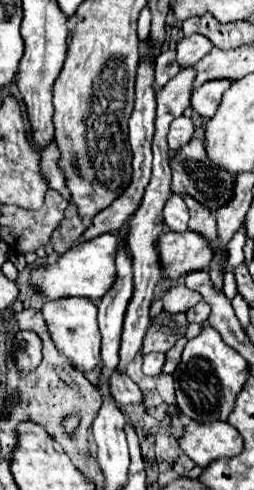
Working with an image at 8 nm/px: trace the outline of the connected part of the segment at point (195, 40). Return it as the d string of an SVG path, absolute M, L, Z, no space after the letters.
M203 35L183 37L177 43L177 63L181 67L193 67L193 63L201 61L211 49L213 49L213 43Z

